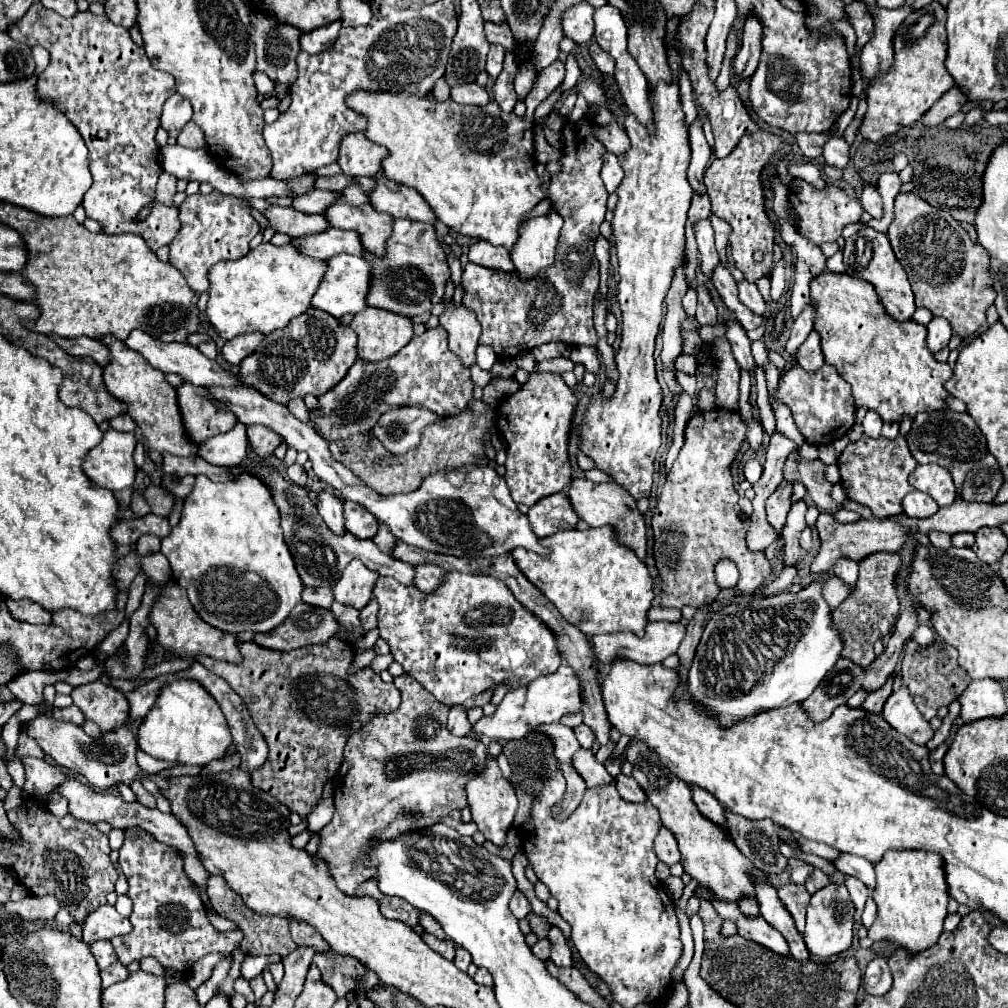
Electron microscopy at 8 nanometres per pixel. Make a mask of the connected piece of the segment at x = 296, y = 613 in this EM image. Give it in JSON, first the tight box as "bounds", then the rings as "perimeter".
{"bounds":[254,604,340,652],"perimeter":[[[298,604],[284,624],[280,624],[272,632],[256,634],[254,642],[264,648],[290,652],[310,644],[328,642],[338,632],[338,628],[340,624],[334,618],[332,610],[310,604]]]}

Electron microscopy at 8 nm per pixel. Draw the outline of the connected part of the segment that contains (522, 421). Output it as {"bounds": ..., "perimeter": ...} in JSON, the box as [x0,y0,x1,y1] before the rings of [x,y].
{"bounds":[500,374,578,506],"perimeter":[[[530,374],[530,380],[522,388],[504,398],[500,412],[504,414],[504,426],[500,434],[508,444],[506,476],[514,502],[526,506],[536,504],[540,498],[562,492],[572,482],[572,464],[568,456],[568,442],[572,432],[572,416],[578,406],[578,396],[558,374]]]}

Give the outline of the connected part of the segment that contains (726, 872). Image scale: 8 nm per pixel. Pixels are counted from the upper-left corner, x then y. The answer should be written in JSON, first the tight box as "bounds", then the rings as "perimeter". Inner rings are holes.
{"bounds":[626,740,772,902],"perimeter":[[[632,740],[626,748],[626,760],[632,762],[632,776],[644,788],[648,800],[658,808],[662,824],[674,832],[682,852],[680,864],[684,866],[684,872],[698,882],[698,886],[706,886],[706,890],[710,890],[714,898],[722,898],[724,902],[740,902],[742,898],[756,900],[754,882],[772,884],[770,878],[762,874],[762,870],[754,870],[754,866],[750,866],[750,860],[734,846],[734,840],[722,826],[710,822],[698,812],[696,804],[692,802],[688,784],[682,782],[676,774],[670,774],[670,770],[662,766],[658,756],[654,756],[654,752],[644,742]]]}

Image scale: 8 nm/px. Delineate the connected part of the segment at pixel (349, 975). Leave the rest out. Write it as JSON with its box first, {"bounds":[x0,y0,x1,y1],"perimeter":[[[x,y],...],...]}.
{"bounds":[314,952,368,998],"perimeter":[[[332,952],[328,956],[316,954],[314,964],[320,968],[322,980],[336,990],[338,998],[342,998],[346,992],[354,990],[352,978],[364,976],[368,972],[368,968],[362,962],[358,962],[356,958],[338,956],[336,952]]]}

